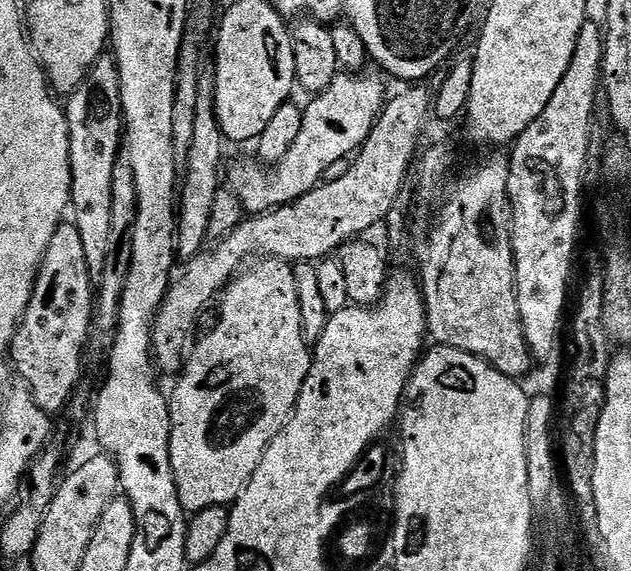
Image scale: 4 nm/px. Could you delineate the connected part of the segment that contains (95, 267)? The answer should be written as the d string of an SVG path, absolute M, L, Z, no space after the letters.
M112 54L99 56L84 81L68 96L64 108L69 130L71 222L79 229L89 275L93 280L99 281L103 277L103 269L107 269L107 257L111 257L113 248L111 185L115 182L115 169L119 162L117 154L122 154L123 151L121 82L117 60Z

